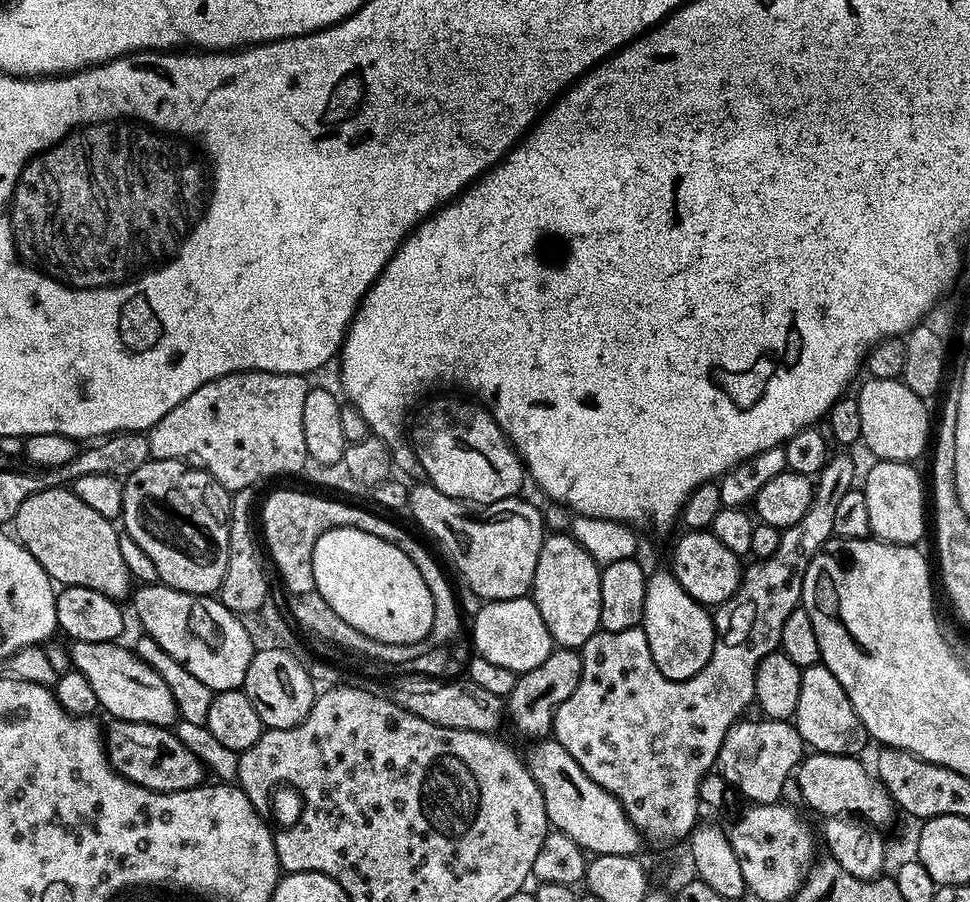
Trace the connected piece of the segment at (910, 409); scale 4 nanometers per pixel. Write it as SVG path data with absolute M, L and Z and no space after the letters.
M866 379L856 396L858 411L862 413L862 434L860 435L863 447L868 447L873 452L876 460L902 460L916 462L916 459L925 452L930 444L930 428L928 432L928 407L929 405L910 386L906 386L903 379L875 380Z

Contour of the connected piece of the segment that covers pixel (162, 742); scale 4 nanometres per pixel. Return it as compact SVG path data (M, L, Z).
M112 720L109 725L104 732L104 750L108 754L108 763L122 778L155 792L181 792L205 783L204 764L182 746L171 727L129 720Z

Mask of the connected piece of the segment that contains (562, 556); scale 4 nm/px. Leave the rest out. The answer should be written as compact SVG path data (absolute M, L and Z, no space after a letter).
M570 534L564 536L549 535L545 539L542 550L538 554L538 566L534 570L530 598L538 606L538 614L542 614L542 622L546 622L546 630L550 630L553 645L561 648L583 649L584 643L595 632L601 631L600 607L602 606L602 590L600 589L601 565L596 563L582 546Z

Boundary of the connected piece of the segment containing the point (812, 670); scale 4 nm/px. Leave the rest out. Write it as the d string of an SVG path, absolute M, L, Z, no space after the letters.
M822 663L803 669L800 677L802 690L798 690L798 710L794 723L805 745L814 752L859 757L860 751L870 744L870 737L854 706L850 706L850 698L846 698L842 682L838 682L838 678L834 678L834 674L830 674L828 667Z

